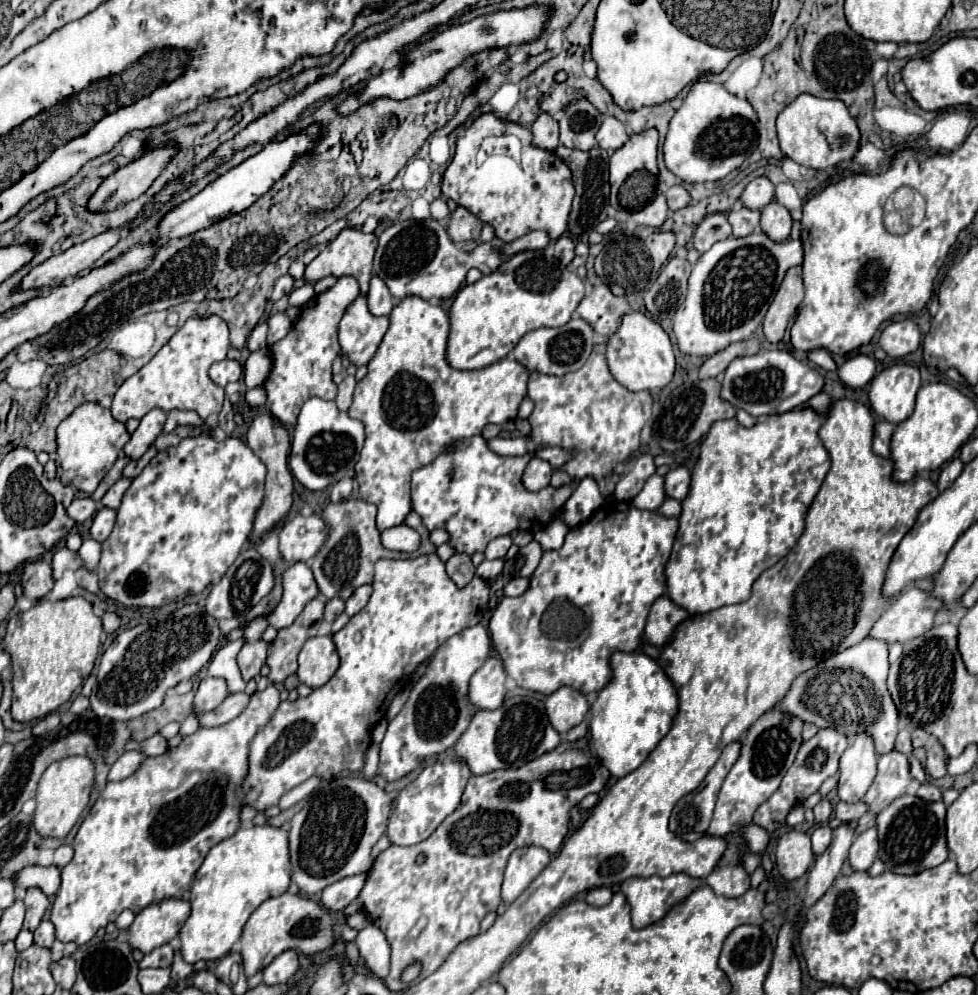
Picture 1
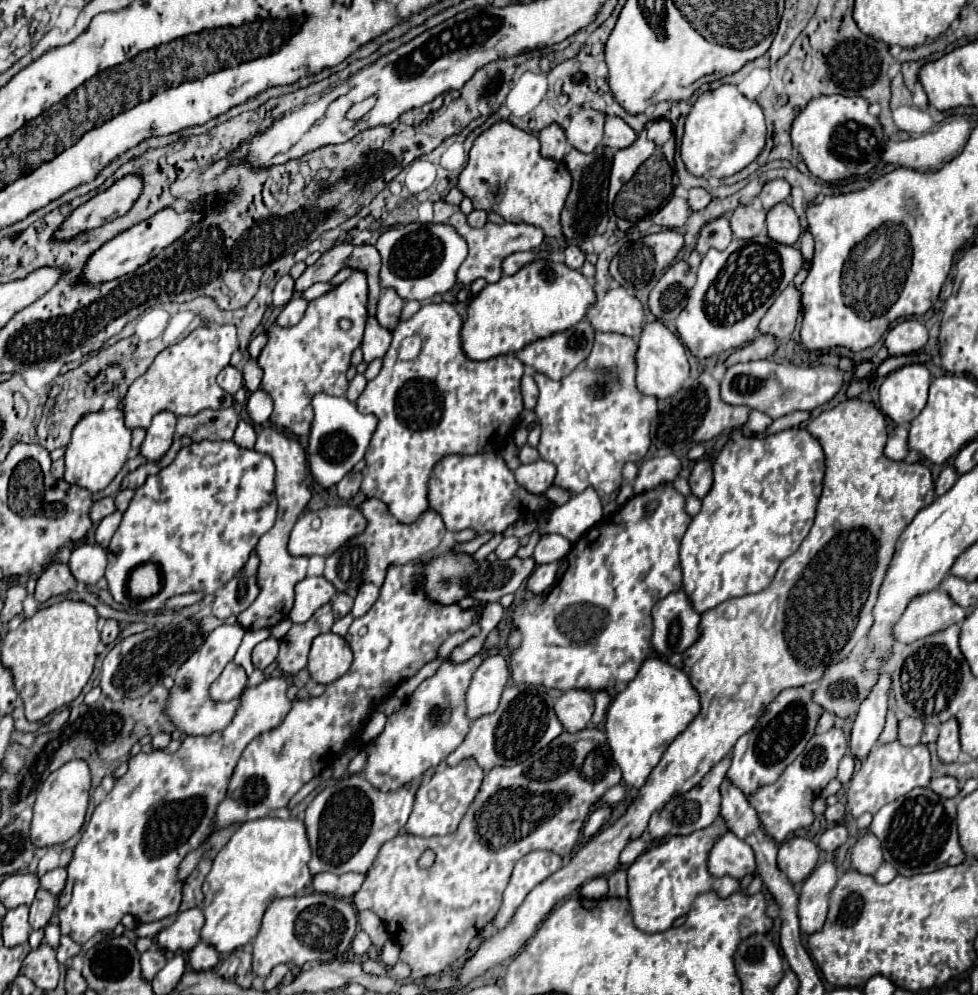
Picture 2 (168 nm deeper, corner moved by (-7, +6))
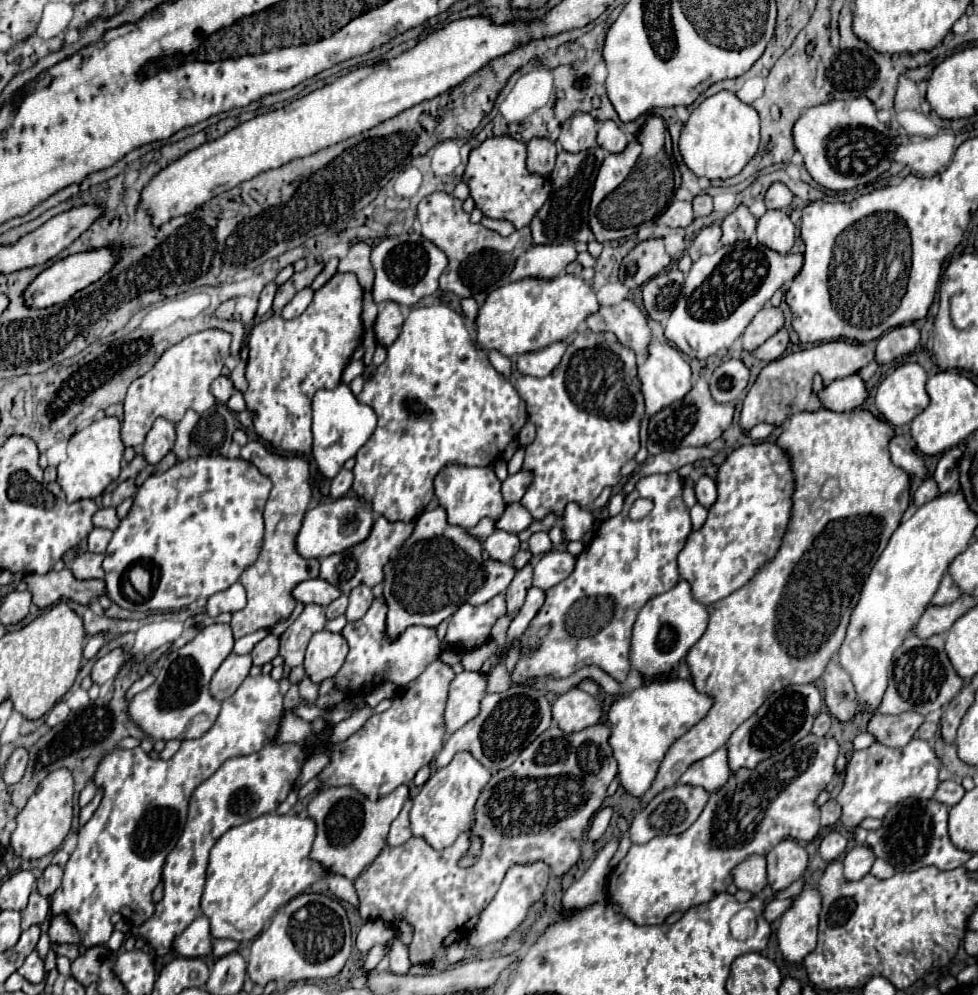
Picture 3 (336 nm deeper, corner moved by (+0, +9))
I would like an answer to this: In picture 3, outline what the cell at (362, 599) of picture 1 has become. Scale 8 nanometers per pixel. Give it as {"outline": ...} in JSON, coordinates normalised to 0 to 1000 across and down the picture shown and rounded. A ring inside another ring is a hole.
{"outline":[[[367,587],[365,591],[359,593],[357,597],[357,609],[355,609],[355,615],[353,615],[353,621],[359,625],[359,623],[367,623],[373,619],[373,615],[377,613],[381,605],[381,593],[373,587]]]}

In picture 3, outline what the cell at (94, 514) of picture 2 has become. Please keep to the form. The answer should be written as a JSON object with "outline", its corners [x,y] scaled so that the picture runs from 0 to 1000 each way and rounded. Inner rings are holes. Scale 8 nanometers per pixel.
{"outline":[[[101,511],[99,517],[95,519],[95,527],[99,531],[109,531],[109,533],[120,533],[122,521],[118,517],[118,511]]]}

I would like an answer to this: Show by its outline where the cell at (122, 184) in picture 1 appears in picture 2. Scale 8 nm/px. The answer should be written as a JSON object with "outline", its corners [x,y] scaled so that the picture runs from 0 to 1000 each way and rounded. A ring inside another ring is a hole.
{"outline":[[[131,174],[125,180],[117,182],[115,188],[102,192],[92,202],[74,212],[74,216],[65,222],[65,226],[57,232],[59,240],[72,240],[84,232],[102,228],[127,214],[133,212],[137,202],[143,198],[147,190],[145,178]]]}

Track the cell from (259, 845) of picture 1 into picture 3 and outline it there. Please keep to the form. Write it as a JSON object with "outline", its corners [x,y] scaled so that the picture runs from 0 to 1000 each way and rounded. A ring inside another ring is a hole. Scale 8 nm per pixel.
{"outline":[[[269,818],[230,836],[214,858],[206,915],[216,927],[218,943],[259,945],[285,911],[310,898],[332,880],[332,872],[316,862],[322,826],[304,818]]]}

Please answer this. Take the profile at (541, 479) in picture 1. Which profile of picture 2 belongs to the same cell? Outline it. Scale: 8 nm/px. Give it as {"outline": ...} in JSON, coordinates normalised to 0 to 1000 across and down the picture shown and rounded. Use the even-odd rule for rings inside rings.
{"outline":[[[546,463],[540,467],[532,467],[526,477],[528,483],[542,495],[556,495],[564,487],[569,471],[566,467],[562,467],[562,463]]]}

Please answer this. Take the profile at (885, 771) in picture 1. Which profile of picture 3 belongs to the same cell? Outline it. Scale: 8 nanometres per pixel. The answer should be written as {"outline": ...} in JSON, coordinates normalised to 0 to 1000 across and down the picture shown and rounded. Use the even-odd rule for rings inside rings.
{"outline":[[[934,742],[923,752],[907,752],[903,748],[891,748],[884,754],[872,756],[866,772],[866,782],[856,806],[862,812],[860,826],[868,834],[876,832],[884,822],[905,822],[907,814],[923,802],[952,804],[960,790],[960,762],[948,744]]]}

